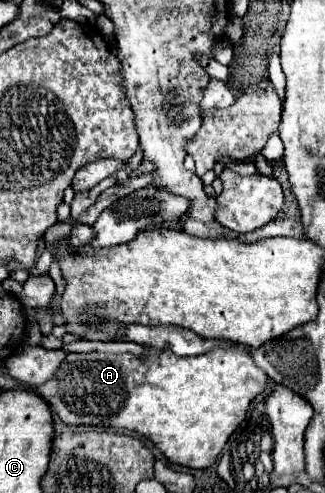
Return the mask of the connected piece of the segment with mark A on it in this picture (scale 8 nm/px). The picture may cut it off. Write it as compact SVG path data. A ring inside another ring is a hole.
M215 347L215 349L211 349L211 351L203 353L203 355L195 355L195 357L179 357L179 355L171 353L171 351L155 351L155 349L149 349L149 353L143 355L143 357L135 357L135 355L129 355L129 353L125 353L125 355L107 355L107 353L95 353L93 351L93 353L69 353L67 361L63 361L63 365L59 367L59 373L55 373L55 377L51 381L47 381L47 385L41 385L35 393L41 393L41 397L51 405L53 411L57 411L57 415L67 425L125 427L125 429L137 431L137 433L145 435L147 439L151 439L171 463L191 467L191 469L205 469L217 459L217 455L225 447L231 433L245 421L245 415L247 415L247 411L251 407L251 401L267 389L267 383L269 383L267 373L263 369L259 369L255 365L255 361L253 361L253 355L247 353L247 349L241 349L241 347Z

